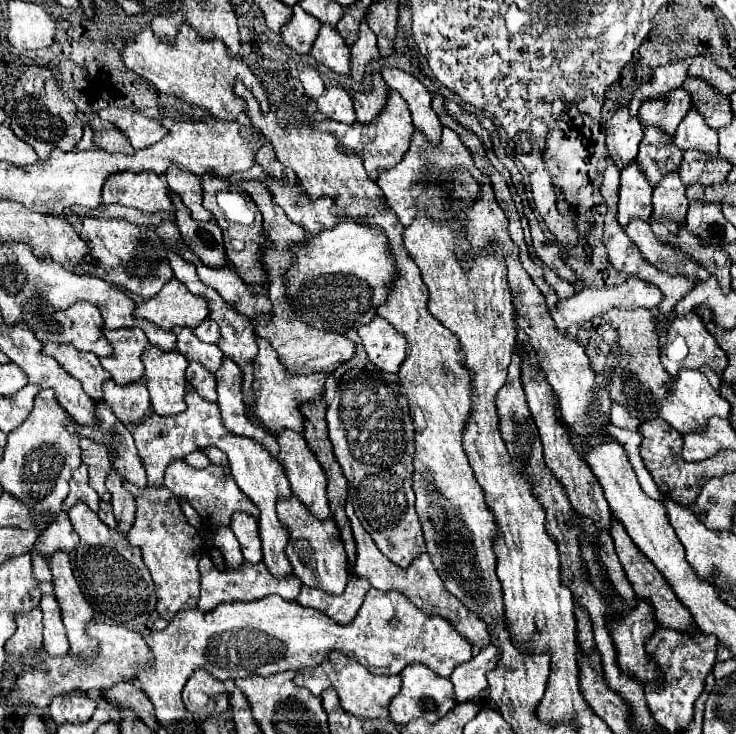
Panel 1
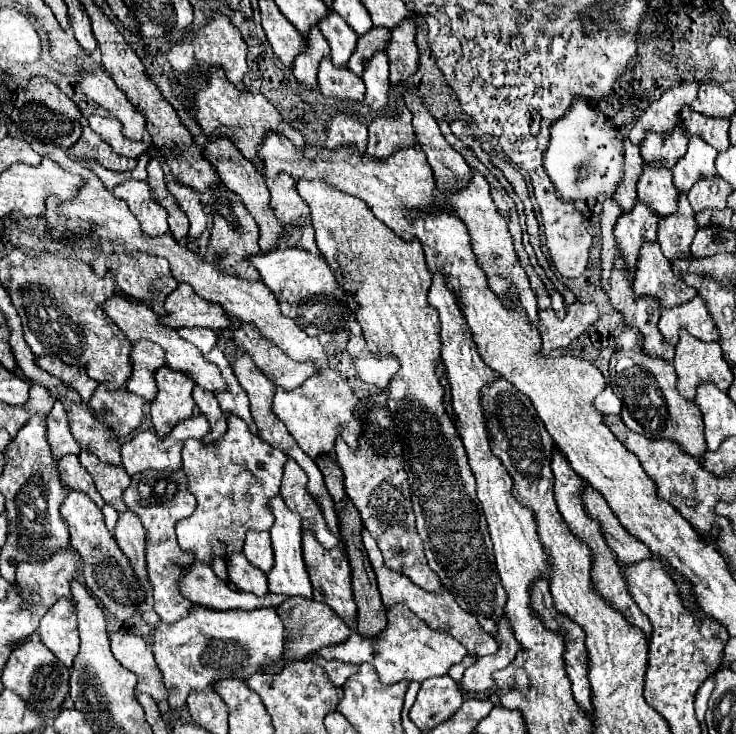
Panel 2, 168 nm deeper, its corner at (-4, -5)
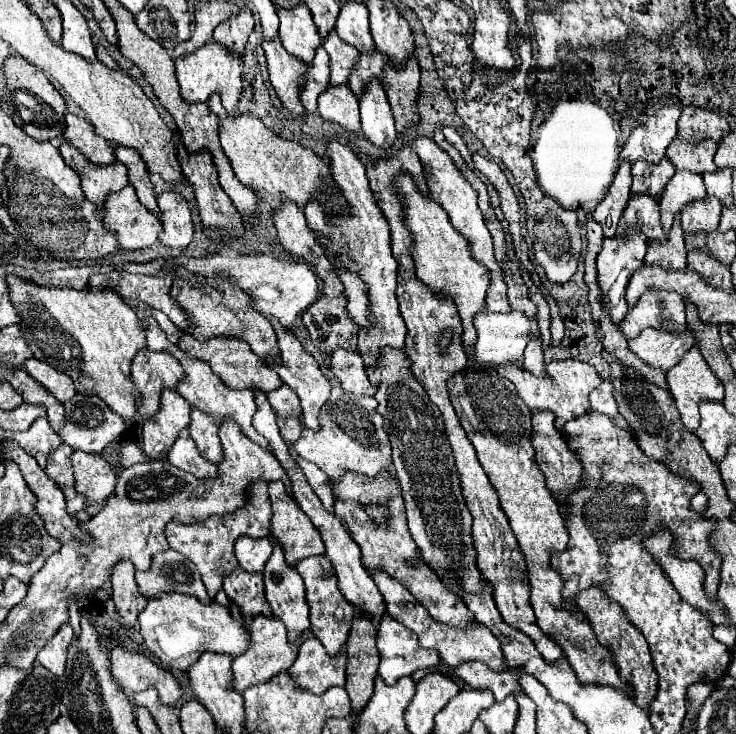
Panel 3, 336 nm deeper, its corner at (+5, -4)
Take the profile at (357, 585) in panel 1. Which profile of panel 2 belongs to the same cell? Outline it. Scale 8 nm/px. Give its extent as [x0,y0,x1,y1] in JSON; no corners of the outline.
[278,596,356,660]

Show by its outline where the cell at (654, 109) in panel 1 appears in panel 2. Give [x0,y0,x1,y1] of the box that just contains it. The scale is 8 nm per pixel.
[640,118,688,168]

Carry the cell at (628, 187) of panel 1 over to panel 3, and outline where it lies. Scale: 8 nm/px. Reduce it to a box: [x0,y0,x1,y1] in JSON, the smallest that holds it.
[597,233,647,327]

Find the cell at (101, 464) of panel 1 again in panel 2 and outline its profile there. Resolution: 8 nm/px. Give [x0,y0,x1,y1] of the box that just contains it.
[78,450,130,512]

